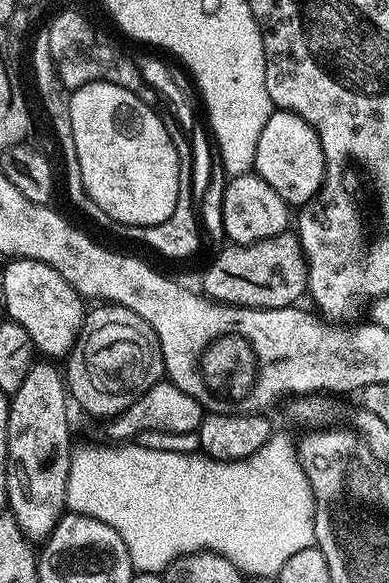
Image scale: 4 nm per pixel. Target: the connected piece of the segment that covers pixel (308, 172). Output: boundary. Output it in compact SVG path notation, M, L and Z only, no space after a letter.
M275 109L270 115L260 140L256 140L254 170L291 208L301 208L311 202L322 189L326 157L320 148L318 134L303 118L287 110Z

